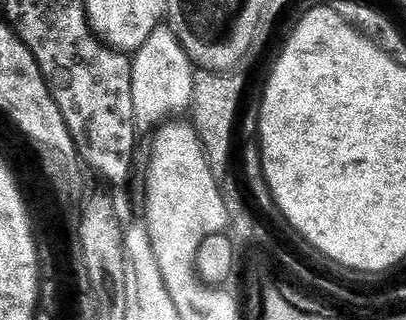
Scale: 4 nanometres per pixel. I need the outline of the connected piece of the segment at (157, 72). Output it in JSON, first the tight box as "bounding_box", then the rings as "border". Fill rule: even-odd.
{"bounding_box":[131,24,196,131],"border":[[[160,24],[145,40],[141,49],[134,51],[131,63],[133,76],[133,112],[140,131],[151,130],[186,115],[191,108],[196,67],[170,25]]]}

